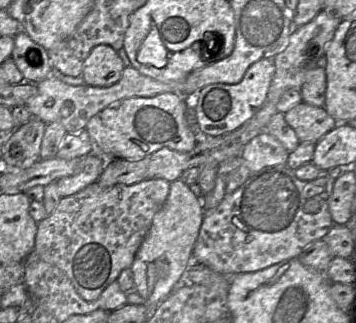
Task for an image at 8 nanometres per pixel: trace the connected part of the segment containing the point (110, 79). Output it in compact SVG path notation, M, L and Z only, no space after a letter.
M97 45L85 59L81 77L86 85L110 87L120 80L124 68L116 50L109 45Z

